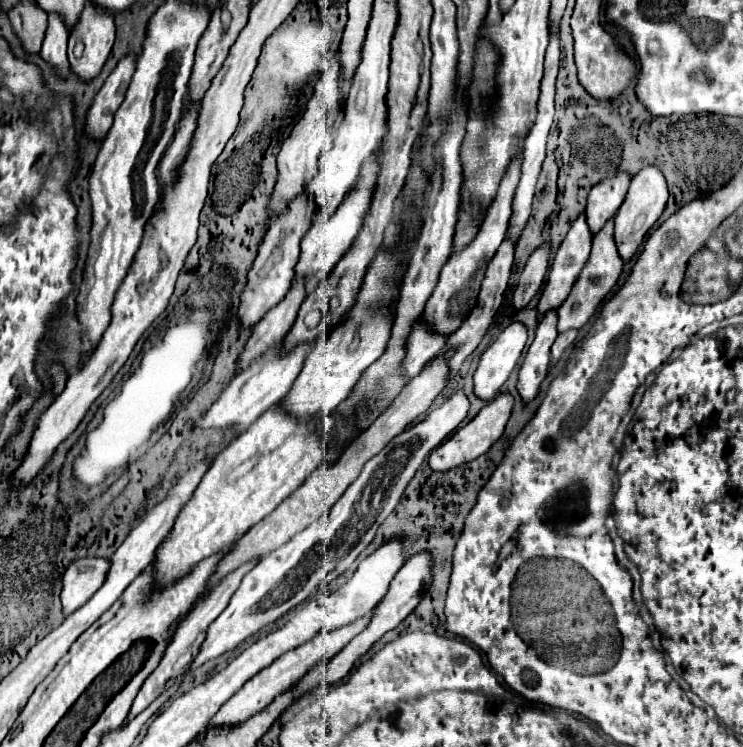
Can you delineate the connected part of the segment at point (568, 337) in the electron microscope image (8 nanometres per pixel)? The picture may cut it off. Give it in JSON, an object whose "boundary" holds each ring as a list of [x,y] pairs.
{"boundary":[[[566,330],[566,332],[558,334],[558,338],[556,338],[554,346],[552,346],[552,362],[558,362],[558,360],[560,360],[562,352],[574,342],[576,334],[578,334],[578,330]]]}

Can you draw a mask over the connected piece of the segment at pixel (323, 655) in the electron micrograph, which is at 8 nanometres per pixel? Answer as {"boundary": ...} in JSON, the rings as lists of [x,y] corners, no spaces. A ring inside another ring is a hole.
{"boundary":[[[362,616],[354,624],[348,624],[344,628],[332,630],[332,632],[318,632],[308,644],[302,644],[300,648],[294,648],[292,652],[286,652],[284,656],[280,656],[280,660],[276,660],[268,668],[264,668],[264,672],[258,672],[258,676],[254,676],[252,680],[248,680],[242,686],[242,690],[236,692],[236,696],[232,696],[232,700],[228,700],[228,704],[224,704],[224,708],[220,708],[220,712],[214,716],[212,724],[208,724],[208,728],[210,726],[222,726],[222,724],[228,724],[228,726],[240,724],[248,716],[260,712],[280,692],[286,692],[286,688],[296,684],[296,680],[300,680],[300,676],[304,676],[304,672],[308,672],[308,668],[312,668],[316,664],[322,664],[324,660],[330,660],[336,652],[340,652],[340,648],[344,648],[344,644],[348,644],[348,640],[352,640],[352,636],[356,636],[364,630],[364,624],[368,624],[368,616]]]}

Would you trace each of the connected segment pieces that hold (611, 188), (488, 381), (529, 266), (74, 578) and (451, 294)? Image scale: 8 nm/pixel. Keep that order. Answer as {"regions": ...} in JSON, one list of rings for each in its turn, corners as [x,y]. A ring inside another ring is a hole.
{"regions":[[[[618,172],[610,178],[604,178],[590,190],[586,216],[588,216],[588,226],[592,232],[598,232],[604,226],[604,220],[608,220],[608,216],[614,216],[618,212],[628,192],[630,180],[632,180],[630,174]]],[[[522,322],[508,324],[496,342],[482,354],[480,366],[474,374],[474,394],[482,400],[494,400],[502,384],[520,360],[526,346],[526,326]]],[[[544,242],[536,248],[536,252],[532,252],[532,256],[528,258],[518,286],[512,294],[512,306],[514,308],[526,308],[532,298],[538,294],[538,290],[544,284],[544,276],[548,270],[548,258],[550,258],[550,242]]],[[[82,558],[74,560],[62,578],[62,606],[64,614],[72,614],[84,606],[104,584],[110,572],[108,558]]],[[[524,140],[520,142],[520,146],[516,148],[516,154],[512,156],[512,162],[506,168],[506,174],[498,186],[498,194],[494,198],[494,202],[488,208],[488,214],[480,226],[480,232],[476,236],[476,240],[464,248],[458,254],[452,254],[450,260],[444,264],[442,272],[440,272],[440,280],[426,304],[424,310],[424,320],[432,326],[434,332],[442,332],[442,334],[452,334],[456,332],[456,328],[460,326],[460,322],[464,320],[464,316],[476,306],[476,296],[480,292],[480,284],[488,266],[488,260],[494,256],[494,252],[498,250],[498,246],[502,244],[506,230],[508,230],[508,220],[512,216],[512,200],[514,200],[514,192],[516,192],[516,184],[520,182],[520,164],[524,160],[522,156],[522,146]]]]}

